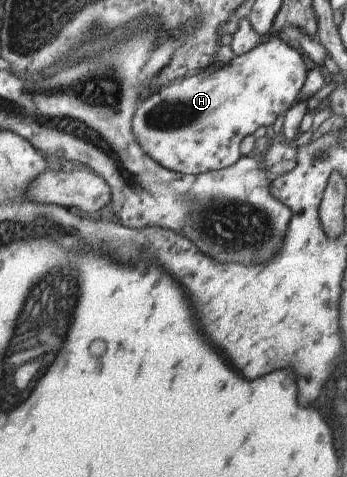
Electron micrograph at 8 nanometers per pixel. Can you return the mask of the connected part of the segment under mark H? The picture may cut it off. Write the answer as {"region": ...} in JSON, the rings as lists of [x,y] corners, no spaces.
{"region":[[[269,35],[258,46],[255,46],[250,52],[245,52],[241,55],[235,55],[235,57],[228,62],[228,64],[215,63],[212,67],[199,71],[195,75],[188,75],[187,77],[175,80],[172,84],[162,87],[159,92],[153,94],[147,94],[143,97],[142,101],[138,104],[136,112],[134,112],[132,120],[132,132],[136,136],[140,148],[146,152],[146,156],[150,156],[154,162],[158,162],[160,166],[164,168],[181,172],[182,174],[197,175],[200,173],[215,171],[218,169],[226,168],[235,162],[240,160],[239,144],[244,140],[248,134],[253,134],[260,126],[268,126],[274,124],[274,121],[280,114],[284,114],[286,110],[290,110],[298,96],[300,96],[300,90],[306,82],[306,76],[308,76],[309,69],[306,68],[306,59],[301,58],[302,54],[298,50],[292,48],[287,43],[279,39],[277,35]]]}

